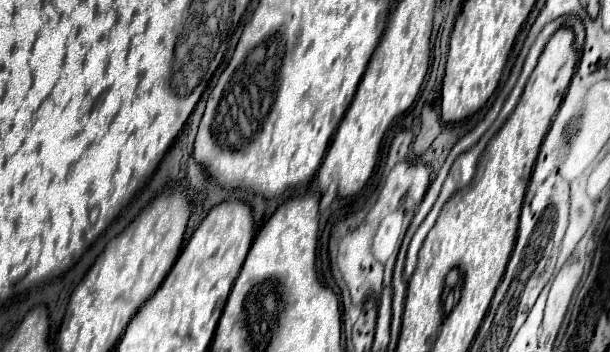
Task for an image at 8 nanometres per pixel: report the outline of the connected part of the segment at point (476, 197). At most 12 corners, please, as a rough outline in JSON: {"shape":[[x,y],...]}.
{"shape":[[547,42],[471,188],[443,206],[419,272],[461,266],[487,314],[541,142],[575,72]]}

